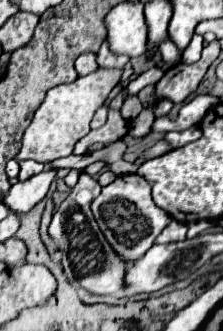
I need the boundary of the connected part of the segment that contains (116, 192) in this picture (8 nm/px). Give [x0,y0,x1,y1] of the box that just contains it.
[91,174,171,262]

